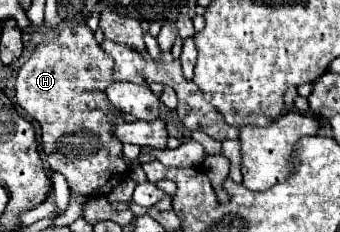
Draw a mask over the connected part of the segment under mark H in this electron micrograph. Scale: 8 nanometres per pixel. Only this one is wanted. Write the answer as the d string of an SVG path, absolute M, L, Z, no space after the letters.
M86 24L64 28L58 34L48 34L48 38L50 40L44 40L38 46L34 46L32 56L18 70L16 100L26 110L26 114L32 116L42 128L42 152L46 156L50 170L60 172L66 178L70 190L76 194L82 194L86 198L106 196L128 176L128 168L122 158L122 142L114 138L112 126L106 116L108 110L114 110L114 106L110 106L104 94L104 90L114 82L112 80L114 62L98 46L92 30Z

